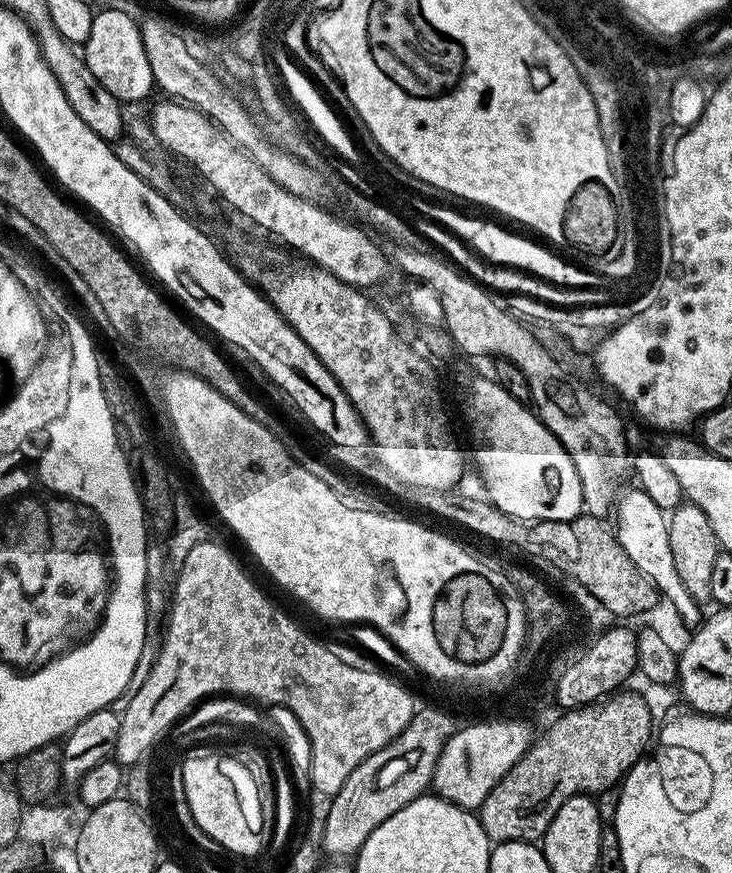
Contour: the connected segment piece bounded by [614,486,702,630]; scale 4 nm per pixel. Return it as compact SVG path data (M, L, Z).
M639 486L625 487L614 501L614 517L616 516L616 533L614 539L622 546L622 550L630 558L630 562L643 576L651 580L657 593L664 596L676 607L682 623L688 630L695 629L701 623L701 605L690 596L682 581L678 578L677 567L674 566L673 551L670 550L670 534L668 533L669 517L666 512L654 504Z

